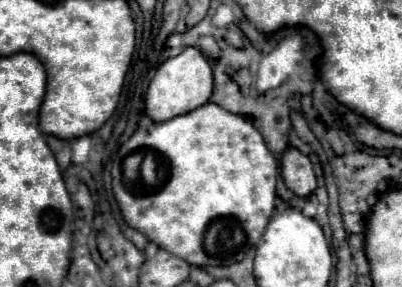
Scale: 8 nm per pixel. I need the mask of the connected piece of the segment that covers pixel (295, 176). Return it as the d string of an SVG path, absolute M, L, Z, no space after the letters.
M287 148L283 152L281 174L283 174L283 180L285 180L287 188L293 190L301 198L309 196L317 186L315 172L313 172L313 166L311 166L309 158L303 156L297 148Z

